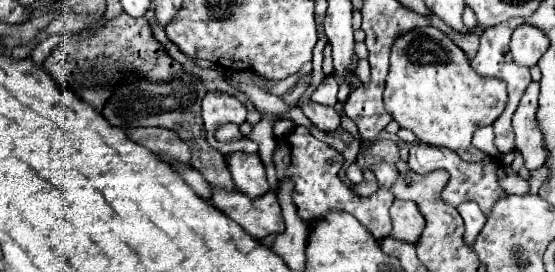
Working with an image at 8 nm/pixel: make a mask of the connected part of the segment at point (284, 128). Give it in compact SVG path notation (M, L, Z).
M280 118L280 120L276 120L276 124L274 124L274 136L276 136L276 138L284 138L284 136L288 136L294 128L296 128L296 124L294 124L292 120Z

